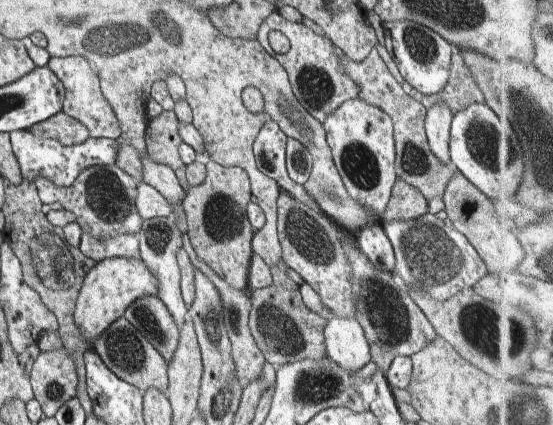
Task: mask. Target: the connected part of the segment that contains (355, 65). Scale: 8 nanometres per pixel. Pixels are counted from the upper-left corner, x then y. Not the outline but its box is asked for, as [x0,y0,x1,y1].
[333,46,454,201]

